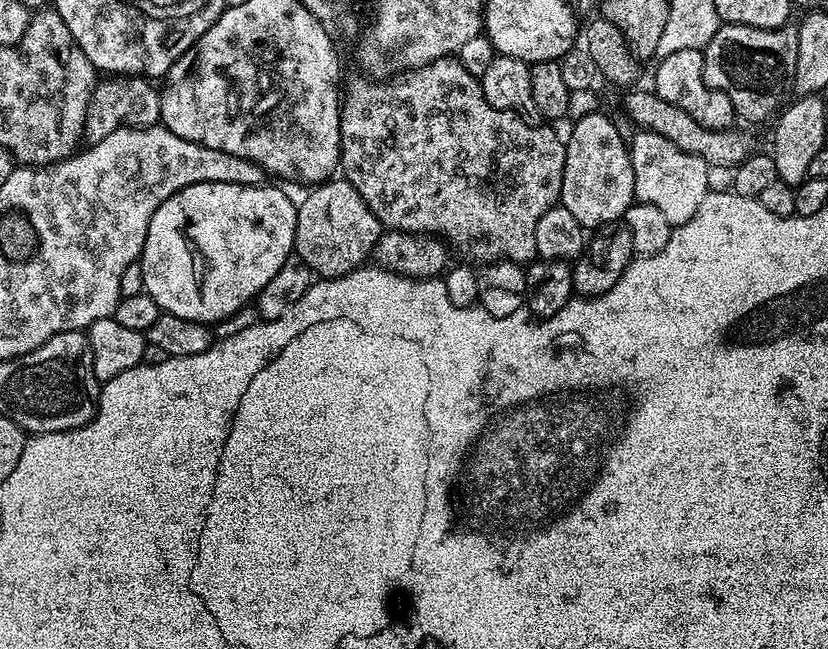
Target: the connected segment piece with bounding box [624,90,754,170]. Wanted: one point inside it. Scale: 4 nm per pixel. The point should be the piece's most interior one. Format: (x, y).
(727, 148)

